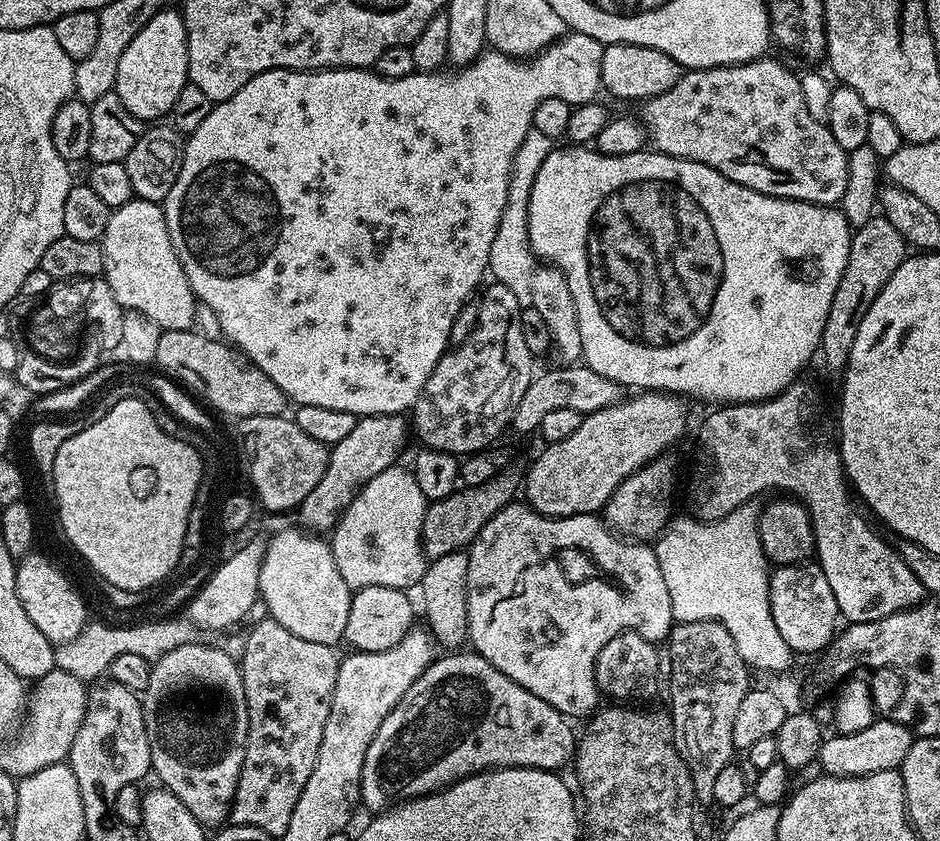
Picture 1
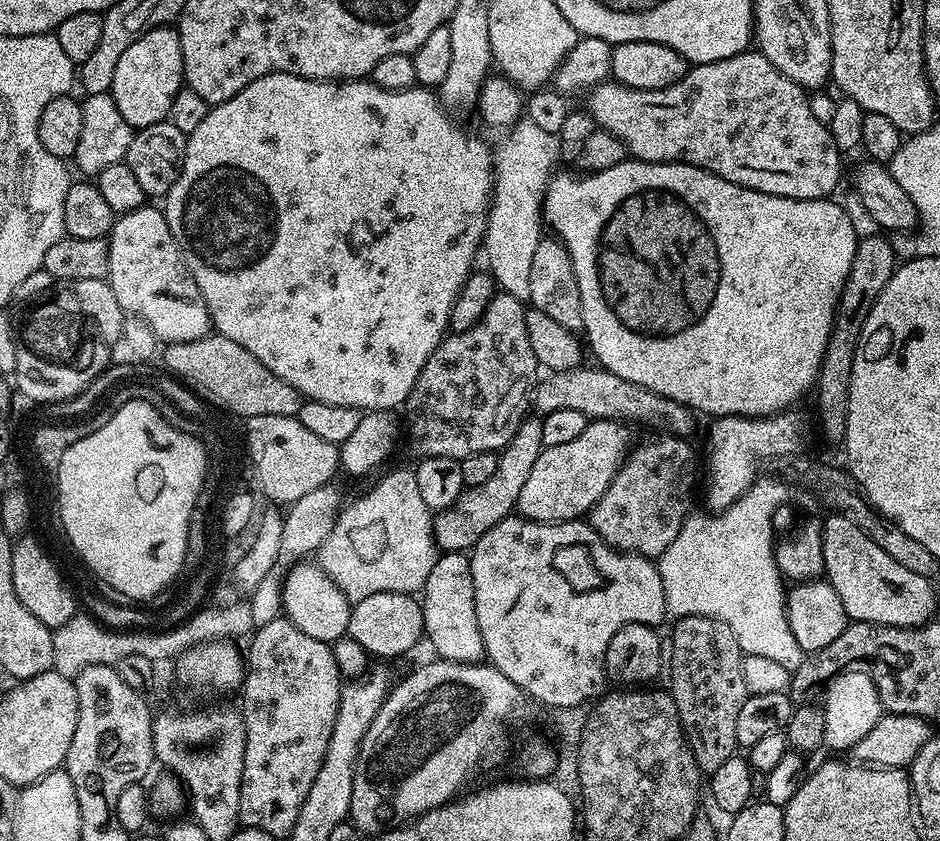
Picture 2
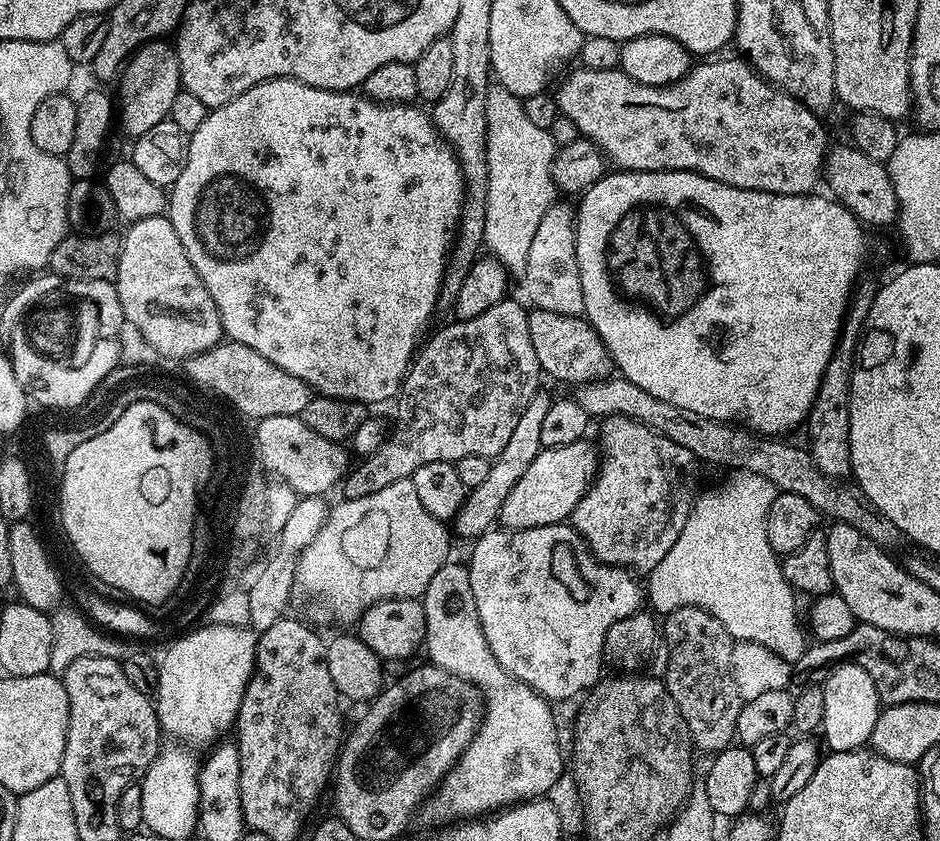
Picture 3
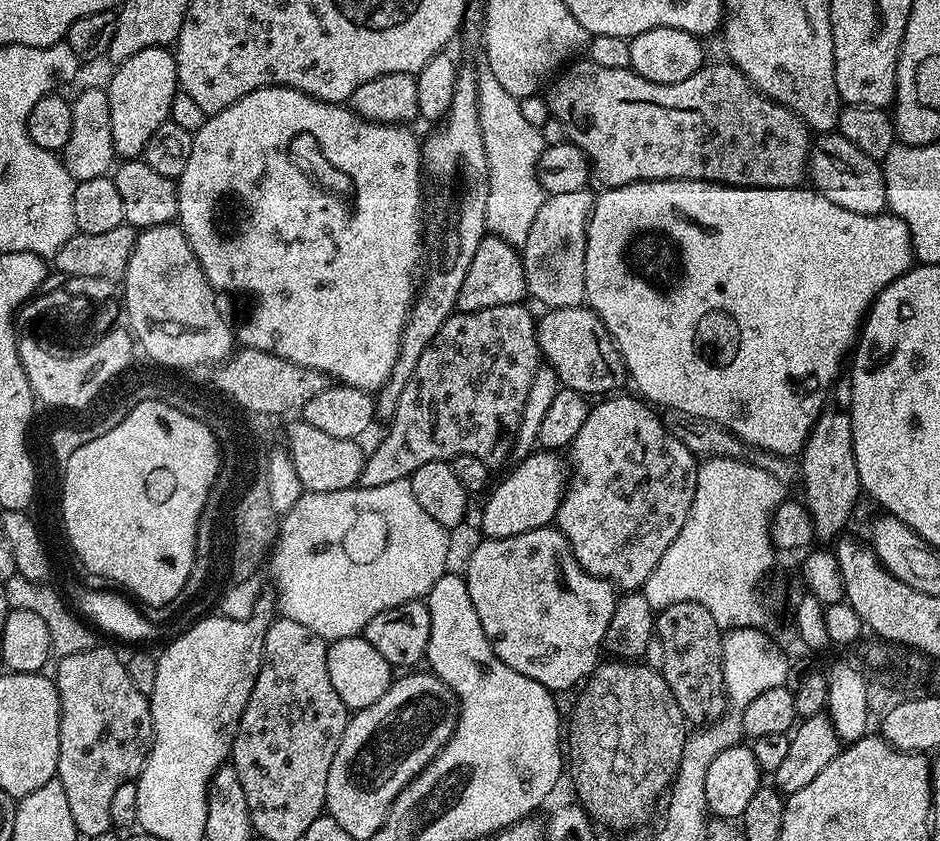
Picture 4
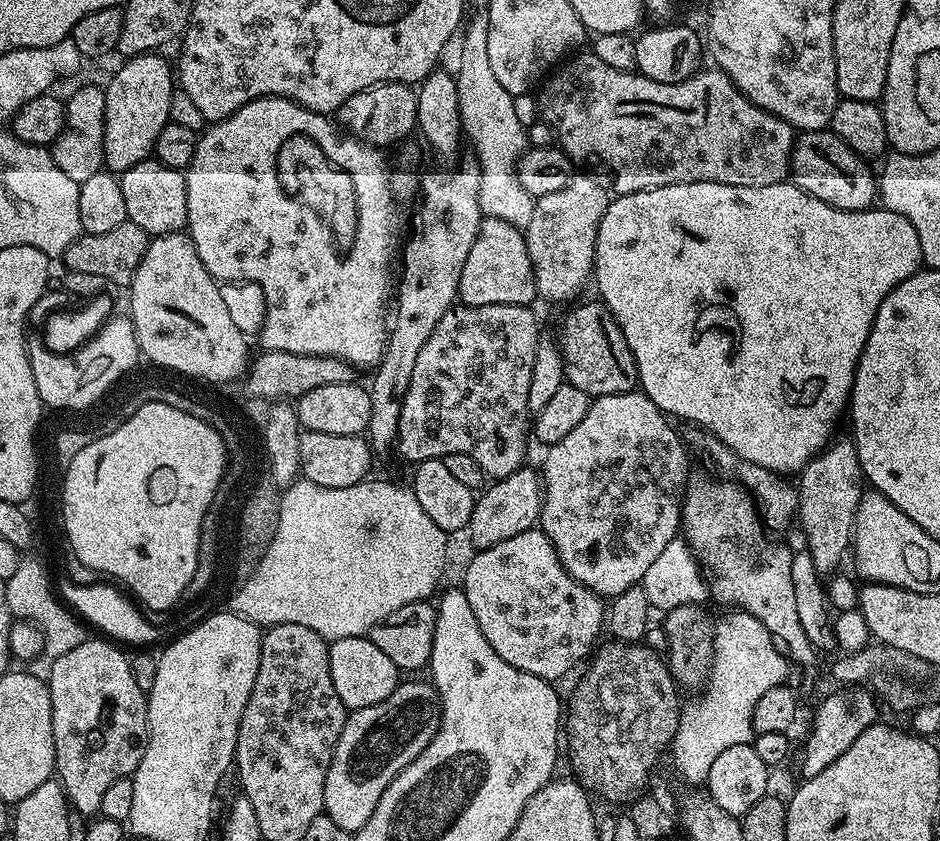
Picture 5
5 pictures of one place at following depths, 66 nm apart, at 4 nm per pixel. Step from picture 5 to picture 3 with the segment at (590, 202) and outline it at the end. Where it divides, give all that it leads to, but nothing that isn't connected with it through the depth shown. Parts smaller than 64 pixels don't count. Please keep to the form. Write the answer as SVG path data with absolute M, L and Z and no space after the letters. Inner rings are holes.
M561 202L552 203L531 240L530 252L526 257L526 272L522 279L527 303L532 308L554 310L554 314L584 316L582 298L582 274L578 270L576 253L576 225L574 212Z

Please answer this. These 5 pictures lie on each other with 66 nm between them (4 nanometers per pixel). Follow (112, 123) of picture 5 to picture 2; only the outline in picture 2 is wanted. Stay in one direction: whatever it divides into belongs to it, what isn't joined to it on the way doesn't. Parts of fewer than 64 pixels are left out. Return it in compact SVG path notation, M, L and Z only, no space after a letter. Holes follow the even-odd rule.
M165 26L142 34L142 38L126 46L126 54L114 66L110 91L122 118L126 118L133 130L139 130L168 120L170 106L183 84L180 34L175 27Z

